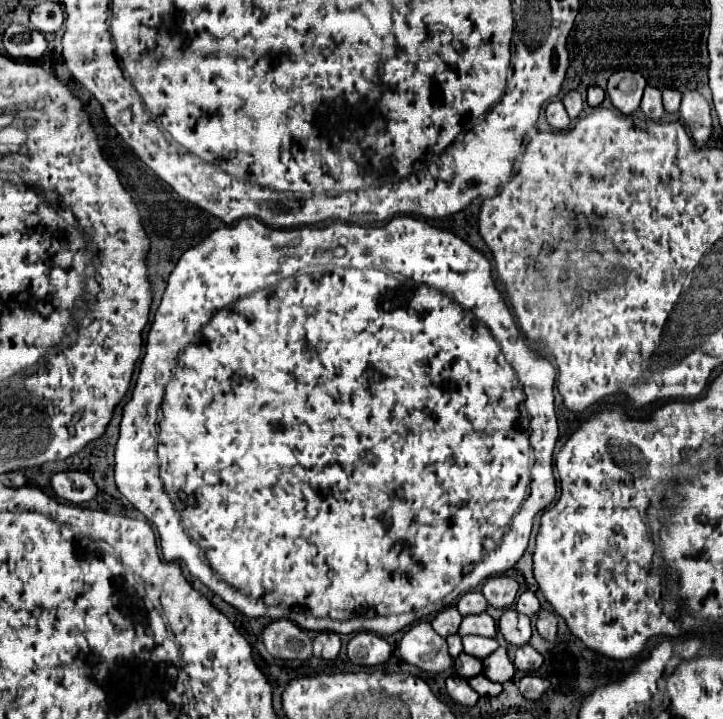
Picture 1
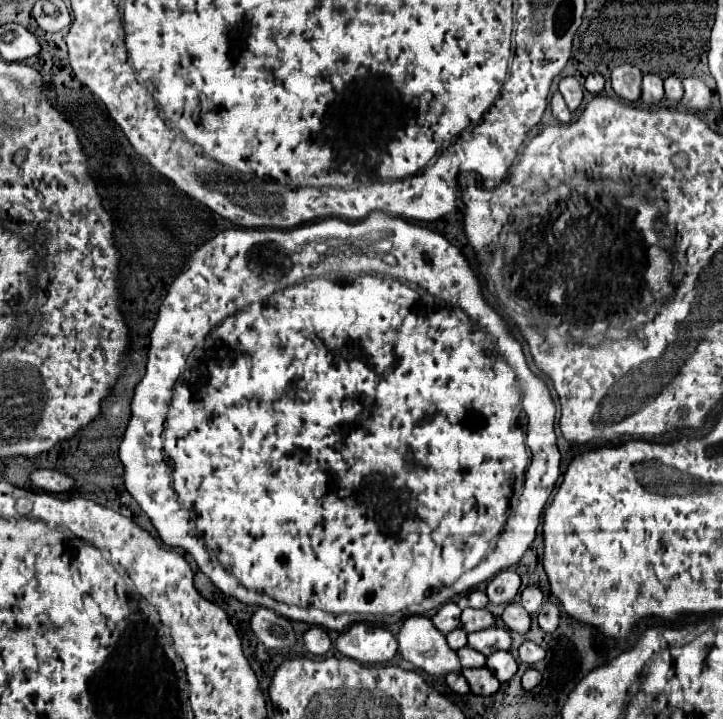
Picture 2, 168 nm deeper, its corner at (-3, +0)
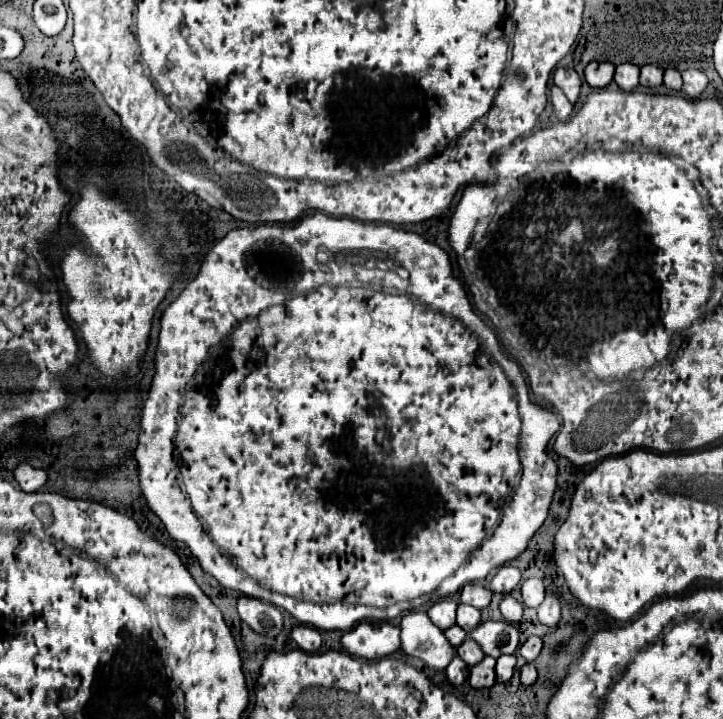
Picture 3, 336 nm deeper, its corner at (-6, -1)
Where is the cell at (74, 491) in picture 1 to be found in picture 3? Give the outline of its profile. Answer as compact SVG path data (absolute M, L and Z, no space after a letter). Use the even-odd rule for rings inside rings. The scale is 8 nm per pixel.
M20 464L14 470L14 478L18 480L18 484L24 492L38 492L48 482L48 474L44 470L32 468L30 464Z

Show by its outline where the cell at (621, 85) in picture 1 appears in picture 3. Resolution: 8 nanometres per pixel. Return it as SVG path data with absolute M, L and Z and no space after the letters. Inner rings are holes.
M620 64L616 66L616 74L614 74L614 82L618 84L618 88L630 92L638 86L640 80L640 68L636 64Z

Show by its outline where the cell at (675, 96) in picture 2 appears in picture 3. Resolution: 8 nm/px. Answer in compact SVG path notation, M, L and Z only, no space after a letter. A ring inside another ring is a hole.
M668 68L664 72L664 88L670 90L670 92L680 92L682 90L682 76L680 76L678 70Z

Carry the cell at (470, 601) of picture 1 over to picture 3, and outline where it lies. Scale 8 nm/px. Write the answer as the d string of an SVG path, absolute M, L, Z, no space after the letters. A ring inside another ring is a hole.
M466 584L460 592L460 602L462 604L470 604L478 610L486 608L492 600L492 592L488 588L484 588L482 584Z

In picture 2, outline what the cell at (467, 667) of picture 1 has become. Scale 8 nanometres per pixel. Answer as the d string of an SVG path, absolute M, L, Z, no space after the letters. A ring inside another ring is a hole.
M467 645L457 651L457 657L461 661L461 667L483 667L485 665L485 655L481 655L479 651L475 651Z

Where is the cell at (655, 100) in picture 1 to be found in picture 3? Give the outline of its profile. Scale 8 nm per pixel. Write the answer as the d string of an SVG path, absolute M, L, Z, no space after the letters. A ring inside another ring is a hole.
M644 66L642 74L640 74L640 86L648 88L648 90L660 88L662 76L664 76L664 70L660 66Z

